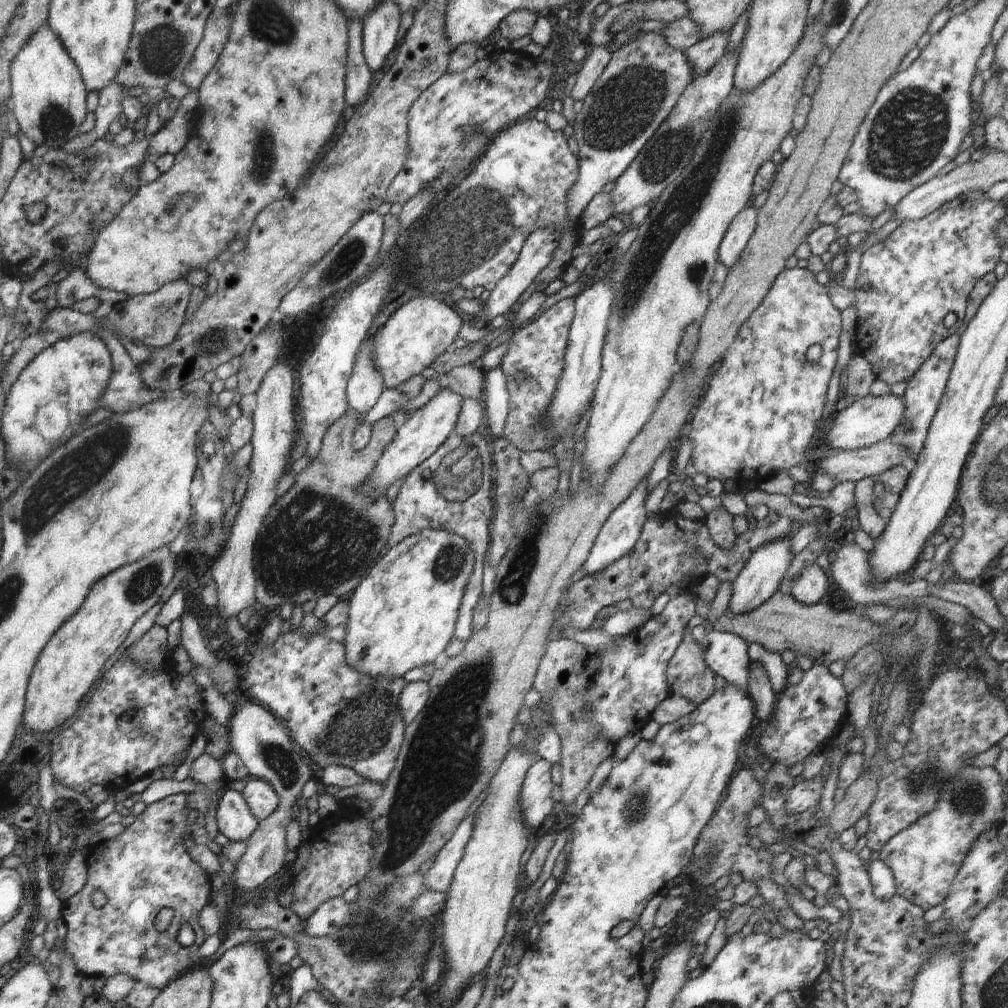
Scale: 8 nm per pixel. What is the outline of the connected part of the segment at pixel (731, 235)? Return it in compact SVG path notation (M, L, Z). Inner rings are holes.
M754 208L742 210L730 223L717 252L718 261L728 270L739 261L750 237L754 234L754 228L756 228L756 210Z

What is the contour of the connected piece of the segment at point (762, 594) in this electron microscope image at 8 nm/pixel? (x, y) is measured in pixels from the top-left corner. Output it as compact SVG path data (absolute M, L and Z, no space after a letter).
M792 535L767 543L758 547L750 555L736 580L733 580L732 595L727 607L732 615L752 612L779 590L780 583L794 556L790 550L790 539L792 539Z

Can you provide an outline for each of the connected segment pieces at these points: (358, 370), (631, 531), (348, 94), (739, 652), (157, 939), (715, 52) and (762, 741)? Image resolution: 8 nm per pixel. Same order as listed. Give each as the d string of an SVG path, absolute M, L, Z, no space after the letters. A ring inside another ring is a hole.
M374 335L363 343L355 356L352 374L347 382L349 408L358 412L368 412L376 406L380 394L385 390L380 371L373 365L371 354Z
M640 479L634 485L628 498L610 513L589 551L588 558L584 564L585 575L593 575L600 572L605 566L616 562L621 556L628 554L628 552L634 549L634 545L641 535L643 524L648 515L647 508L645 507L647 496L646 479Z
M348 22L348 30L345 103L357 107L370 92L372 74L363 55L362 22Z
M714 629L707 630L698 642L710 670L724 678L728 685L734 685L746 693L752 662L748 656L749 644L737 634Z
M178 793L175 795L167 796L158 802L146 805L145 810L139 814L132 824L128 825L125 830L119 835L112 837L105 841L100 841L93 846L90 846L86 850L86 858L85 864L87 866L87 881L83 886L82 890L76 893L74 896L66 899L64 903L62 903L59 911L61 913L60 919L65 923L67 928L67 934L64 940L64 946L69 955L73 956L73 961L75 962L76 968L78 972L81 972L86 977L104 977L107 979L108 977L116 976L117 974L124 973L129 974L132 978L135 978L140 982L145 982L147 985L150 985L152 988L157 988L162 990L171 980L180 975L182 975L182 970L184 968L188 968L191 970L197 963L202 959L198 956L198 949L204 942L204 930L200 927L200 923L198 922L198 916L200 911L206 904L209 904L212 900L212 896L214 894L214 890L212 890L211 882L209 881L209 875L198 865L196 861L192 859L192 856L184 847L183 838L185 838L186 832L186 820L190 809L186 807L186 793ZM95 889L101 890L107 898L107 902L101 908L96 908L92 903L92 893ZM164 906L168 906L168 908L172 908L174 910L174 916L171 920L169 927L165 931L158 931L154 927L154 918L158 912L160 912L161 908ZM182 924L190 924L192 926L192 930L194 930L195 934L195 943L190 945L189 947L185 947L180 945L176 941L177 932L182 926Z
M730 31L716 33L698 41L684 50L685 57L693 70L694 78L714 68L725 54Z
M814 665L803 672L802 681L798 685L787 685L777 694L774 718L763 724L759 739L756 741L758 750L764 754L764 759L782 761L790 768L800 762L819 745L831 748L832 740L839 737L840 729L847 722L848 692L840 678L832 676L828 666Z

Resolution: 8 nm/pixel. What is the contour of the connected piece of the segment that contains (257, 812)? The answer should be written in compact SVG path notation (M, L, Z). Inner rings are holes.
M259 778L248 780L241 793L258 822L268 818L276 810L279 803L274 789L269 783Z

